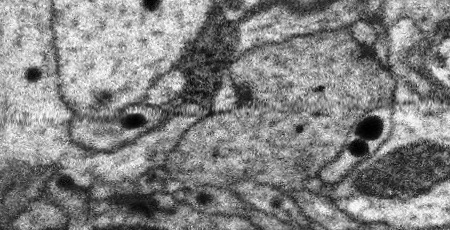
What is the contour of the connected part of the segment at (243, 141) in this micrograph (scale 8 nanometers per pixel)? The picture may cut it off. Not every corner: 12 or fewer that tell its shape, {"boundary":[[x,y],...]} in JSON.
{"boundary":[[348,26],[229,62],[163,166],[300,191],[396,78]]}

